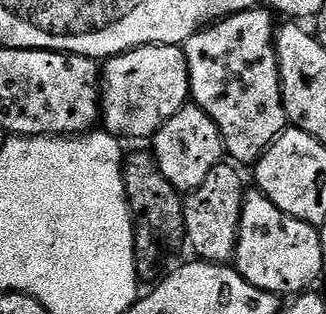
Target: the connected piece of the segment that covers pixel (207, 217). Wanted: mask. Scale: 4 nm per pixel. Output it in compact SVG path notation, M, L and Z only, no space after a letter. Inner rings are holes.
M221 163L209 171L205 183L186 194L183 203L185 241L200 261L227 263L235 256L235 239L239 236L239 209L243 205L245 186L239 178L240 170L231 163Z

